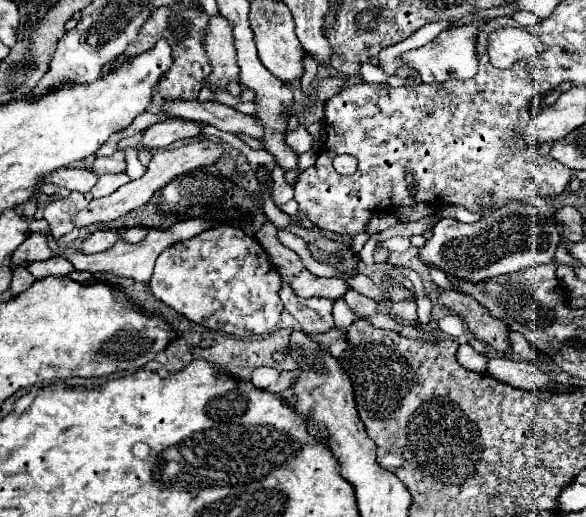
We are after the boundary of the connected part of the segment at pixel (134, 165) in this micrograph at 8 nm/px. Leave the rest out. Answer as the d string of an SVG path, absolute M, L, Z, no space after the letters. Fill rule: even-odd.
M126 150L126 160L128 160L126 174L128 174L130 178L140 178L140 176L146 172L146 168L140 164L140 160L138 160L136 152L130 152L130 150Z

